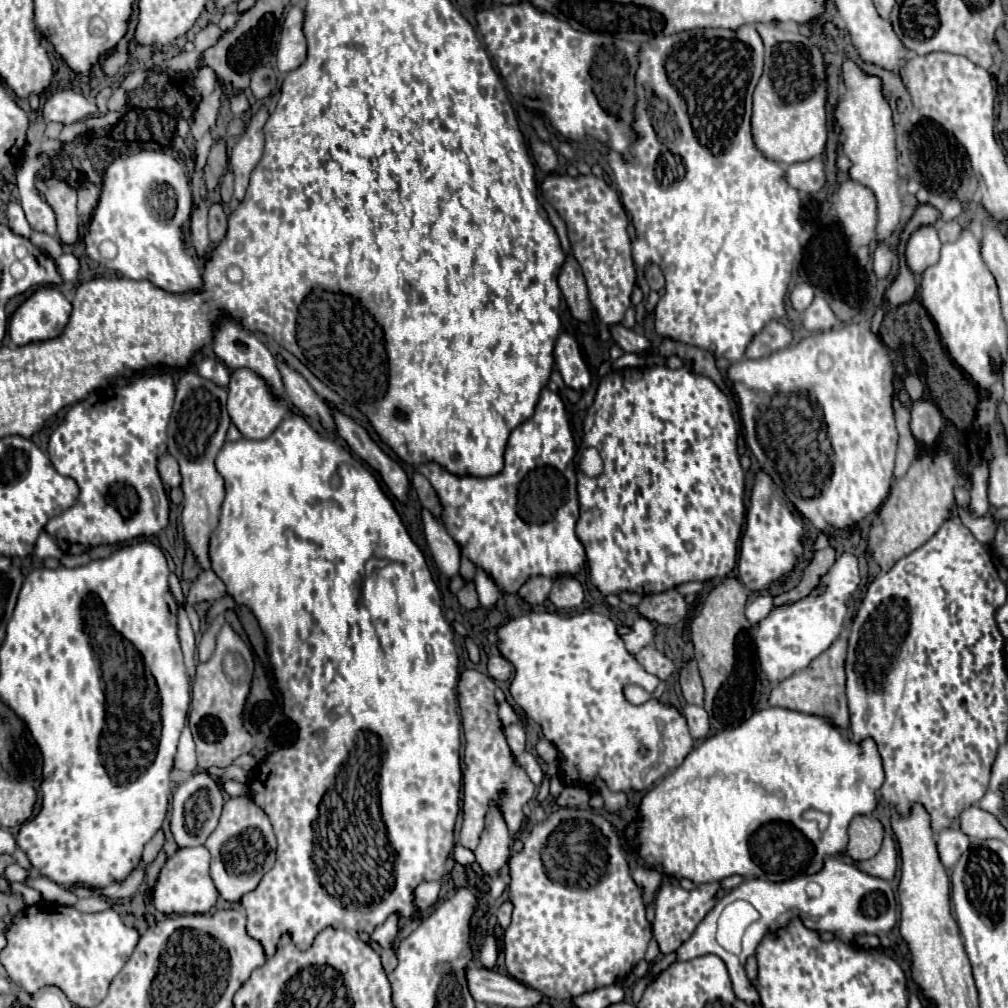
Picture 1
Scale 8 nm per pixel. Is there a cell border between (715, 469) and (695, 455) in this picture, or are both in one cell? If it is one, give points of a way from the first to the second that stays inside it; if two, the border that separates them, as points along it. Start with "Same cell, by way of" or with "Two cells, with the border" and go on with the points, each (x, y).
Same cell, by way of (707, 458)

